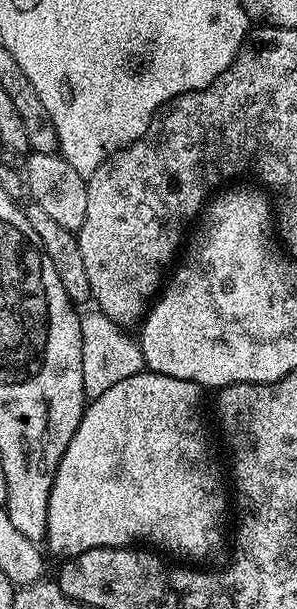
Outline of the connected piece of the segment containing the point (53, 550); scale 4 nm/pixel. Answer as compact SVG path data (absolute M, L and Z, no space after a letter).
M146 369L135 373L135 377L126 377L125 380L118 381L116 385L111 385L111 389L107 389L107 393L99 393L99 397L91 400L82 411L79 429L75 429L59 461L47 505L43 543L47 551L47 546L49 546L50 553L57 558L57 561L74 559L91 549L100 547L132 547L134 545L148 545L161 553L170 551L171 554L181 558L178 560L193 561L189 559L211 558L224 545L225 510L228 507L230 510L231 499L227 494L226 476L225 479L221 476L221 467L213 460L213 451L209 448L209 435L205 432L204 421L201 420L201 395L203 395L203 389L197 383L183 381L179 377L167 377L163 373L155 373Z

